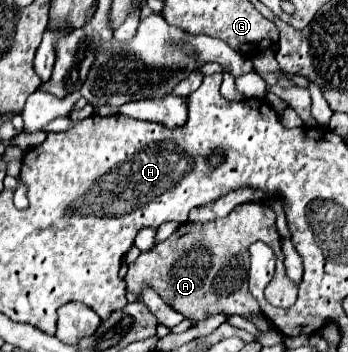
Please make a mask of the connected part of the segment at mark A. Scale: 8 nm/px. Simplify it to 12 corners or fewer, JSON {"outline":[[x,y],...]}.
{"outline":[[262,202],[186,222],[142,252],[142,282],[186,318],[258,316],[248,246],[268,244],[266,300],[294,304],[276,214]]}

